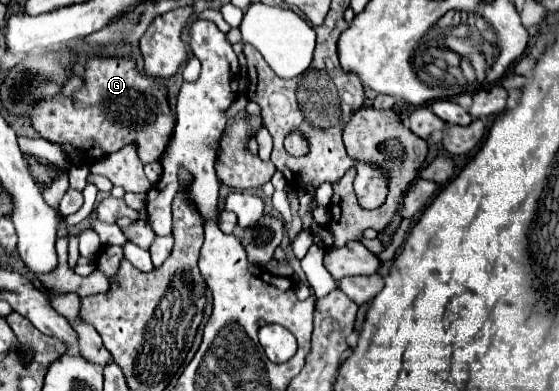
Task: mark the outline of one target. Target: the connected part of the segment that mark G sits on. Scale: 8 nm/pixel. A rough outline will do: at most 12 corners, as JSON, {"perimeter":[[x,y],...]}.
{"perimeter":[[89,58],[83,88],[31,122],[91,164],[131,142],[149,164],[175,116],[133,60]]}

